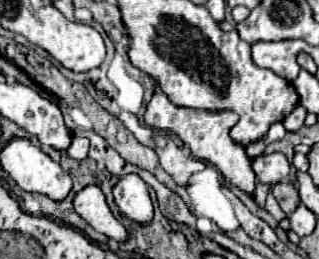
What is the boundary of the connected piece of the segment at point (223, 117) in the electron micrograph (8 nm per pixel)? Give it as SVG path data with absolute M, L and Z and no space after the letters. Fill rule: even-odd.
M156 89L152 101L146 107L144 121L150 127L168 129L174 135L178 135L184 141L184 145L192 151L192 155L196 159L204 159L204 161L216 165L220 169L220 173L224 175L224 179L228 179L232 185L236 185L238 189L252 195L254 185L256 185L256 175L254 175L254 171L250 167L246 147L236 145L236 141L232 141L232 137L230 137L230 127L236 125L236 121L238 121L236 113L232 113L232 111L206 111L206 109L176 107L176 105L172 105L168 101L168 97L160 89Z

